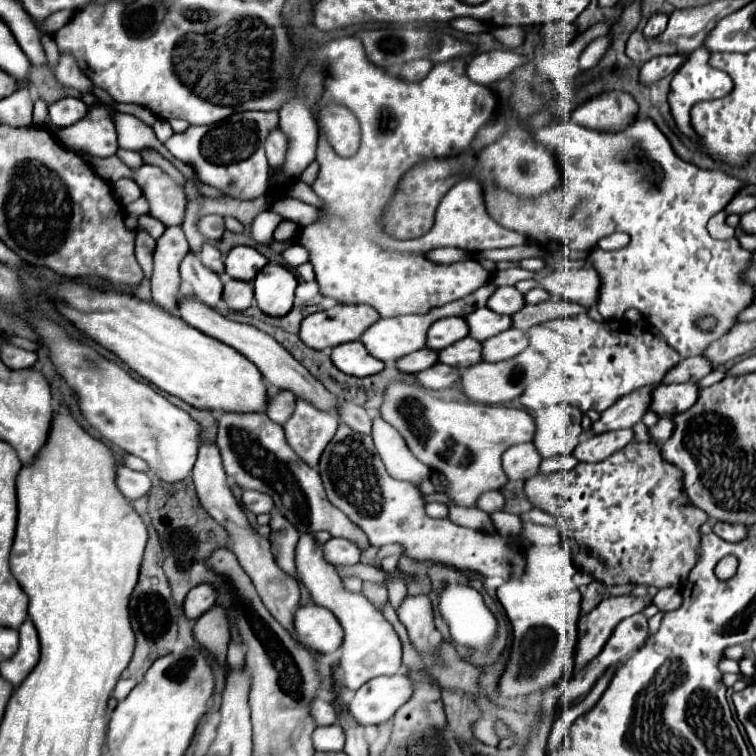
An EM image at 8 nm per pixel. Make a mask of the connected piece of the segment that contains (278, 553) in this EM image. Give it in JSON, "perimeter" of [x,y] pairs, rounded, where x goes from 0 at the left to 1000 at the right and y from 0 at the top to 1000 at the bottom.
{"perimeter":[[[358,676],[358,729],[364,734],[366,747],[380,755],[385,763],[390,763],[390,721],[396,716],[396,702],[390,702],[390,697],[385,692],[380,692],[380,687],[374,687],[374,681],[369,681],[369,676]]]}

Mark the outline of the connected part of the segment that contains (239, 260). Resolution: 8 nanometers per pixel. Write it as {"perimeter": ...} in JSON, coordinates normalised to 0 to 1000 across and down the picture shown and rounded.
{"perimeter":[[[313,324],[308,327],[300,340],[298,340],[298,361],[306,369],[319,369],[319,372],[335,372],[337,364],[353,351],[353,343],[337,329],[327,324]]]}

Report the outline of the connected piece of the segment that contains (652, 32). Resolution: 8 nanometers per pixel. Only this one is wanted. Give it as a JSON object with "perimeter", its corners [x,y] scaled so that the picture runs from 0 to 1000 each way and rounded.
{"perimeter":[[[864,20],[858,28],[856,28],[856,33],[853,33],[853,38],[851,38],[851,46],[858,52],[864,52],[864,49],[869,49],[872,44],[877,44],[880,41],[880,36],[882,36],[882,20]]]}

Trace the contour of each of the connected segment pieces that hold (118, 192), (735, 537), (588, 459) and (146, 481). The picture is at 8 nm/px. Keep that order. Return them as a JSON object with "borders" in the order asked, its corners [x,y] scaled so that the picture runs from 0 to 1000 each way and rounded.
{"borders":[[[[171,235],[157,237],[149,242],[149,249],[152,263],[163,272],[168,272],[171,269],[176,269],[176,266],[187,261],[184,245]]],[[[946,692],[943,702],[956,710],[959,716],[967,716],[967,718],[978,718],[988,710],[988,702],[991,697],[983,694],[983,692]]],[[[835,567],[779,575],[761,591],[758,604],[766,607],[769,612],[792,612],[792,610],[808,604],[813,597],[824,594],[835,583],[837,583]]],[[[160,615],[155,620],[155,642],[160,647],[160,652],[171,660],[171,663],[179,663],[179,660],[187,660],[192,655],[197,655],[202,639],[200,639],[200,631],[194,626],[184,626],[184,623],[176,623],[165,615]]]]}

